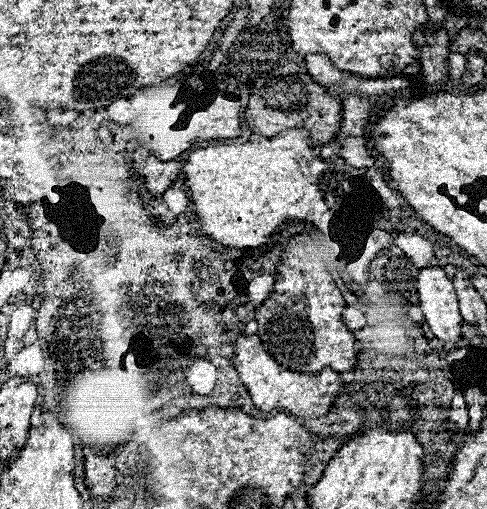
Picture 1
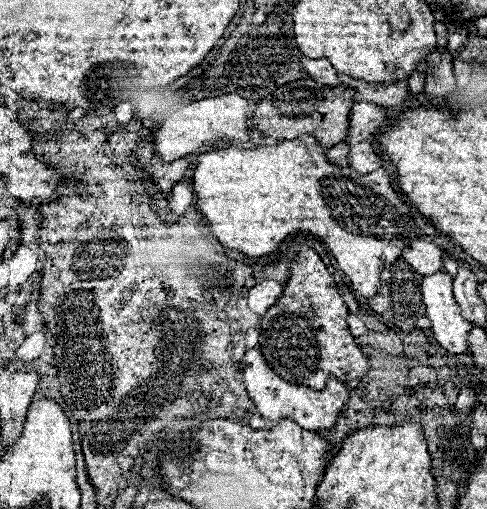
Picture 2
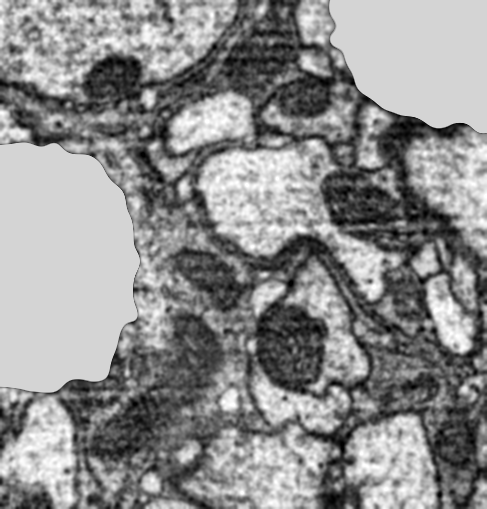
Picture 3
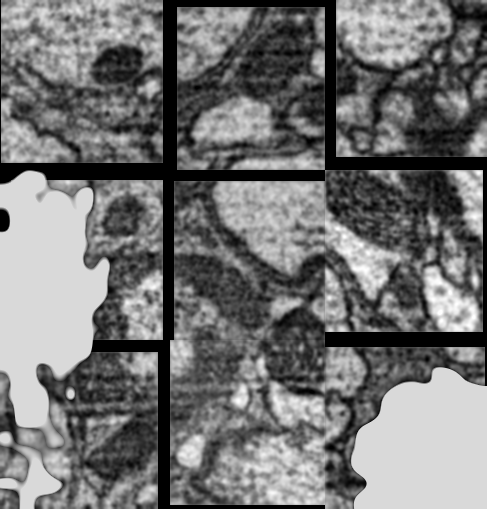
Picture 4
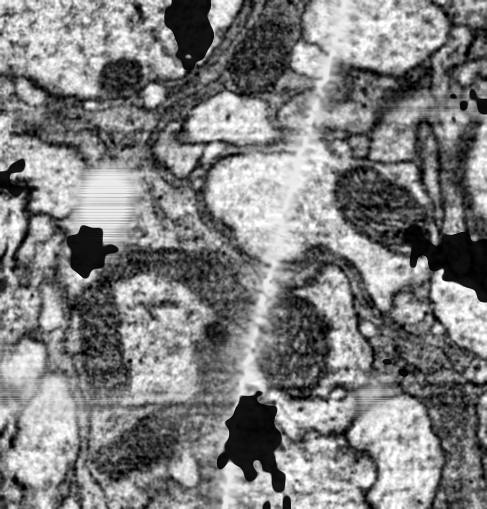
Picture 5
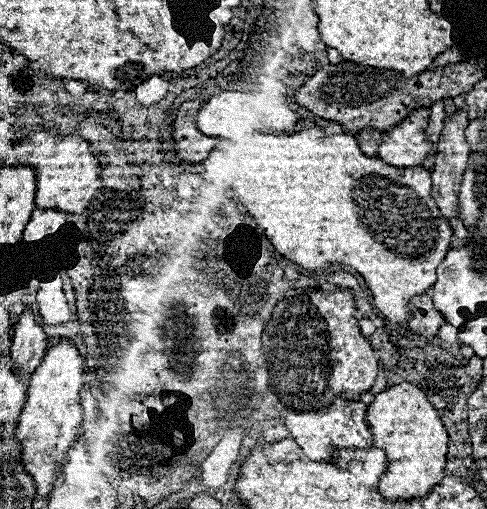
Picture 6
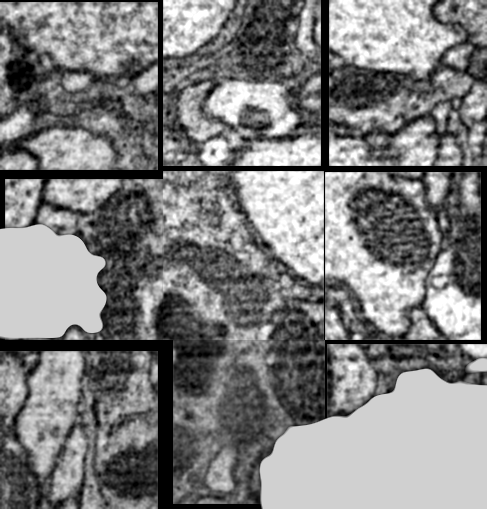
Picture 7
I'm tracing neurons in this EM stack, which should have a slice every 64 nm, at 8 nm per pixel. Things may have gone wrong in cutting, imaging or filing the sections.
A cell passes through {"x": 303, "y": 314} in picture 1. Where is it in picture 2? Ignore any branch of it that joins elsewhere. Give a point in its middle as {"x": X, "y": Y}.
{"x": 305, "y": 336}

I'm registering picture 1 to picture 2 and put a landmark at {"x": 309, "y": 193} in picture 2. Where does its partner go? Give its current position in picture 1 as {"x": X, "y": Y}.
{"x": 307, "y": 187}

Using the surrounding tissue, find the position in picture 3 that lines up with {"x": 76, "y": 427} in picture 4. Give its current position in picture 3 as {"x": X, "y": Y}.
{"x": 80, "y": 415}

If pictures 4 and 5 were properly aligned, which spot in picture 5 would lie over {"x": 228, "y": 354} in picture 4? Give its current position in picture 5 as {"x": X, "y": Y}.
{"x": 221, "y": 365}

